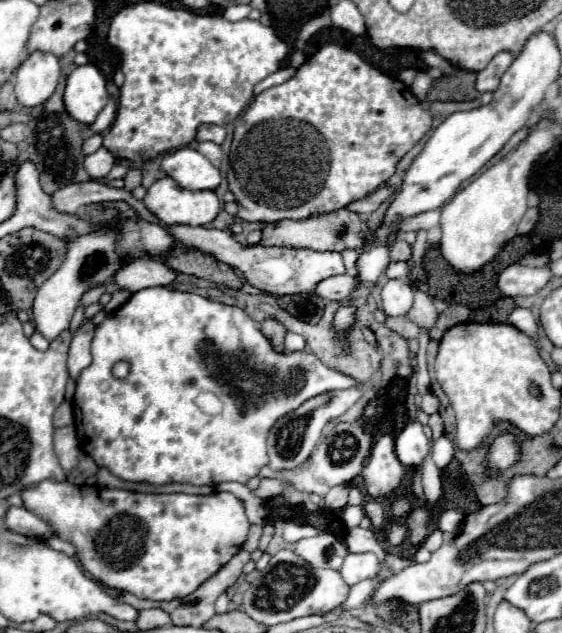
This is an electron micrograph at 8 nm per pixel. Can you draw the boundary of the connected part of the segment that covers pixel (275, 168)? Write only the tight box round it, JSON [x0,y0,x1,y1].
[228,43,432,223]

